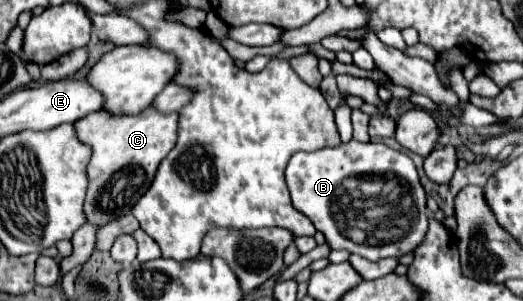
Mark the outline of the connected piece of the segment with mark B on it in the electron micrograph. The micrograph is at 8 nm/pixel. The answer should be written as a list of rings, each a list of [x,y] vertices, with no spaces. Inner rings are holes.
[[[340,143],[336,147],[324,147],[312,153],[296,153],[286,167],[286,183],[292,195],[292,205],[308,215],[318,231],[324,233],[328,247],[346,249],[348,253],[356,253],[368,261],[380,261],[384,257],[402,257],[414,251],[428,231],[428,215],[426,215],[426,191],[420,185],[416,167],[412,159],[400,151],[386,147],[384,143]],[[356,231],[364,231],[360,235],[360,243],[352,241]]]

